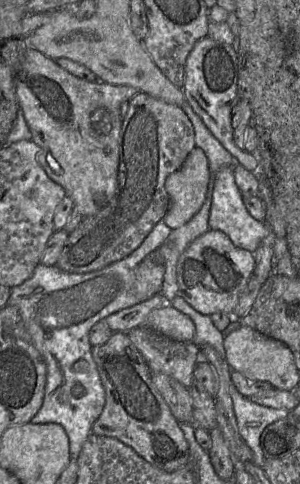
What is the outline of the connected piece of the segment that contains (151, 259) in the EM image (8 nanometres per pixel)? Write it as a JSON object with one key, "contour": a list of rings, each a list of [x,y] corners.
{"contour":[[[159,249],[154,250],[135,268],[134,294],[139,298],[139,303],[161,294],[165,273],[165,260]]]}

